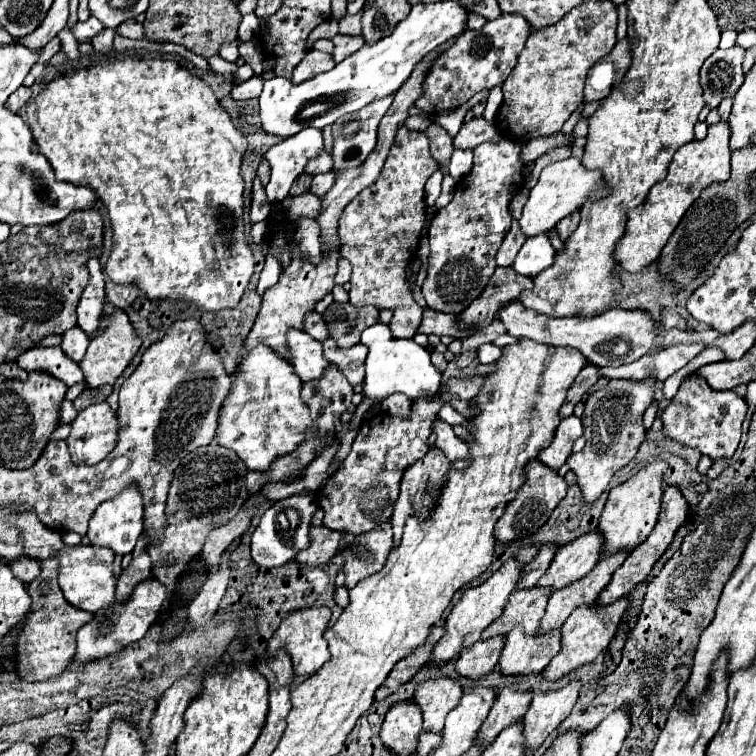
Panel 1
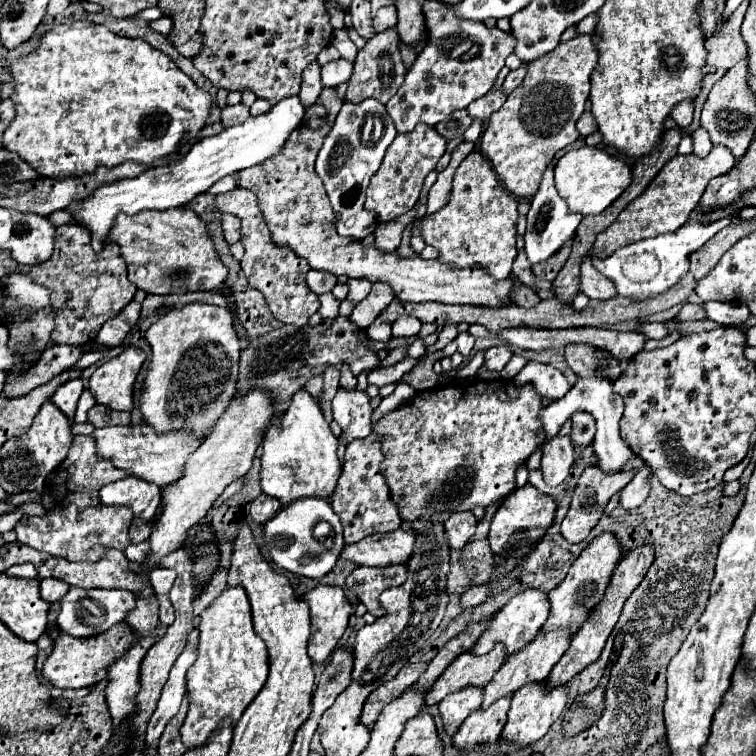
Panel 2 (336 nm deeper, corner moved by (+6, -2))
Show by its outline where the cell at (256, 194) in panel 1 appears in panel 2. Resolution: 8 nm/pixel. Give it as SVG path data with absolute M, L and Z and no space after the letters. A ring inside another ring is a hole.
M222 215L222 233L228 245L240 241L240 219L234 215Z

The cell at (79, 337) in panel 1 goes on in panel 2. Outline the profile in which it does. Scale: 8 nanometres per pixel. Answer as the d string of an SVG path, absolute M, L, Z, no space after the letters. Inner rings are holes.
M72 379L64 383L52 397L52 403L70 419L70 423L74 423L74 413L76 413L76 405L78 405L82 389L84 389L82 379Z

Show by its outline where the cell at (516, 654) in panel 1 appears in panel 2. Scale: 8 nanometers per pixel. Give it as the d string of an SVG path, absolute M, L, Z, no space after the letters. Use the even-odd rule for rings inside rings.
M502 697L488 709L472 713L464 721L460 731L452 737L452 745L458 749L474 749L478 745L494 743L504 729L508 707L510 707L510 697Z

